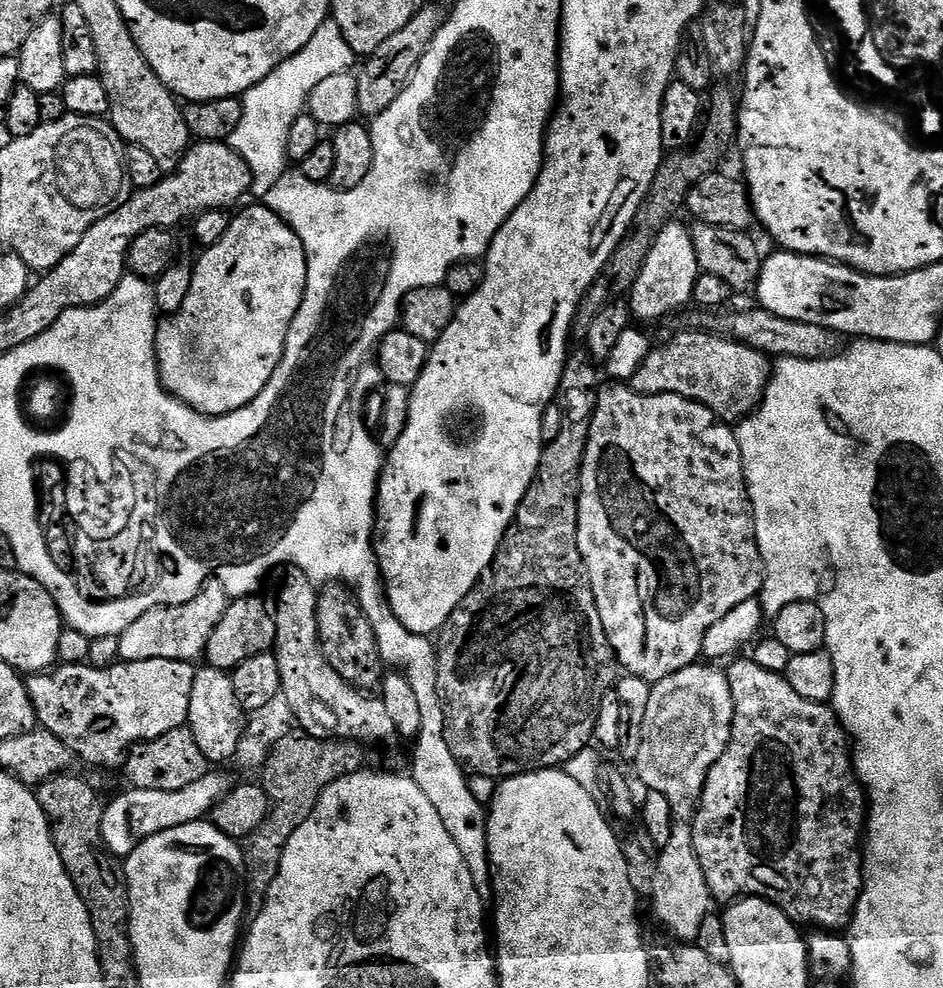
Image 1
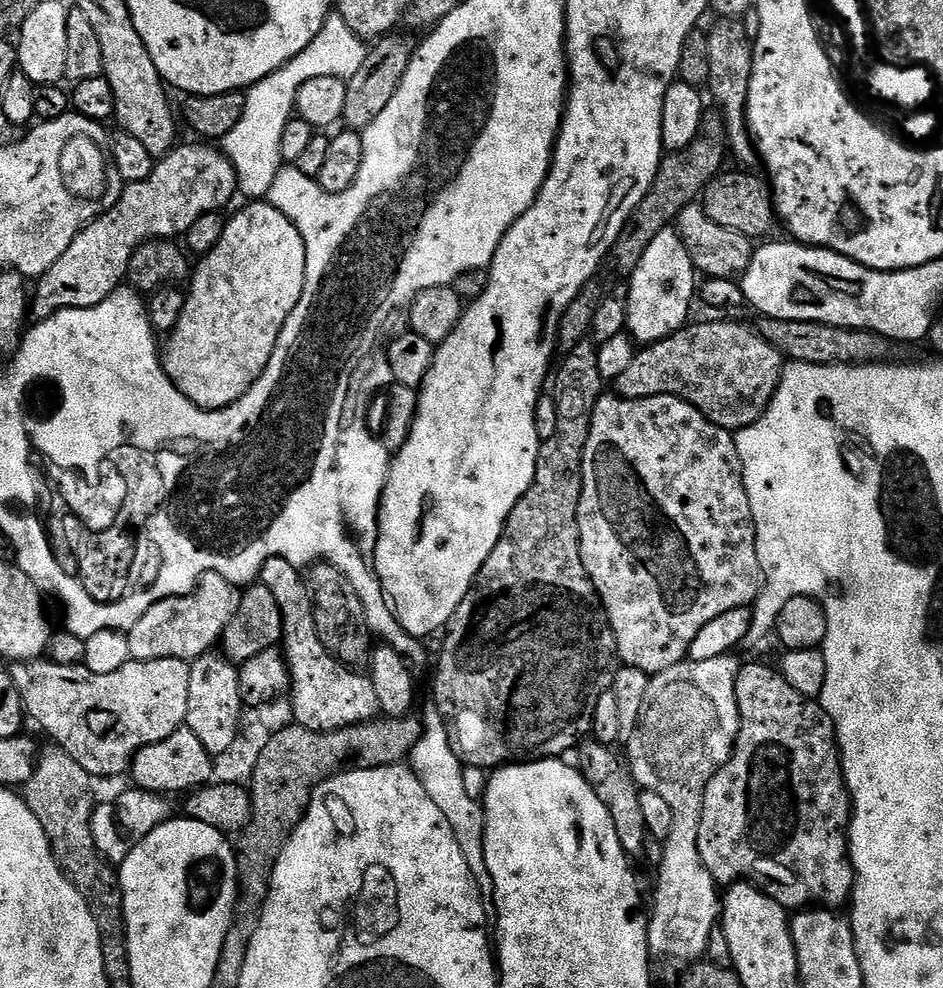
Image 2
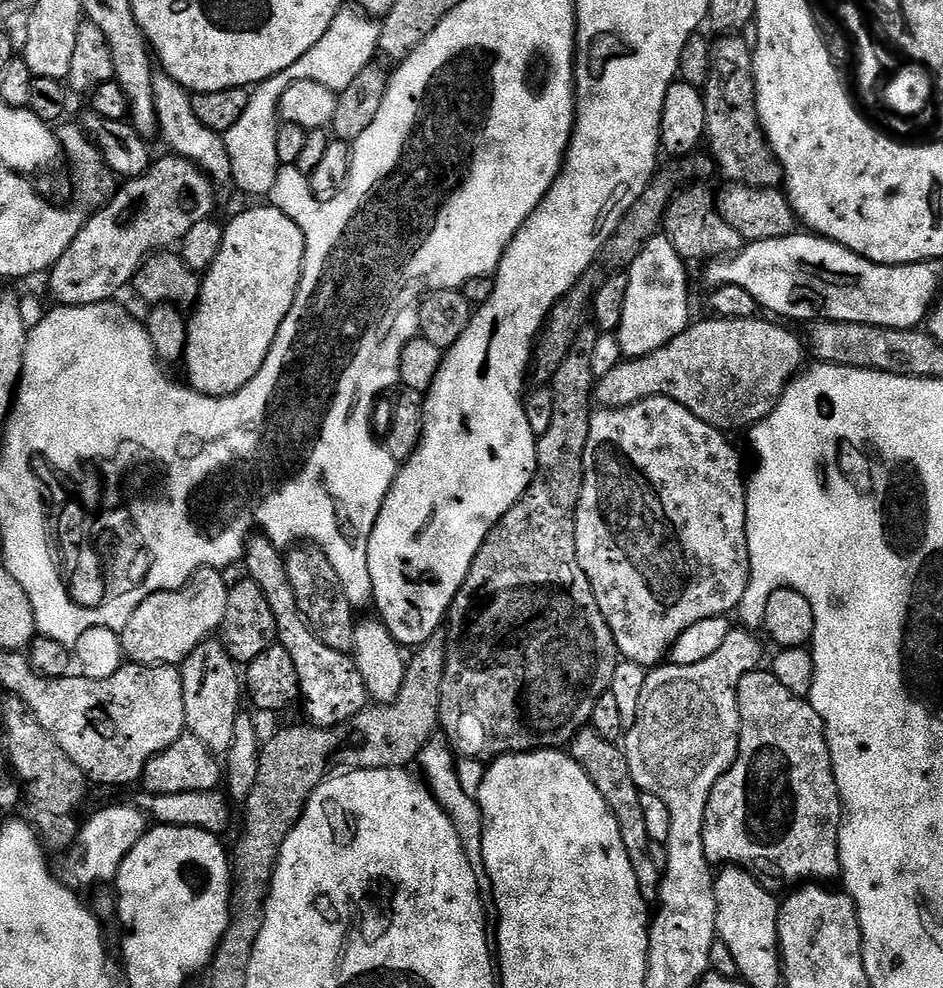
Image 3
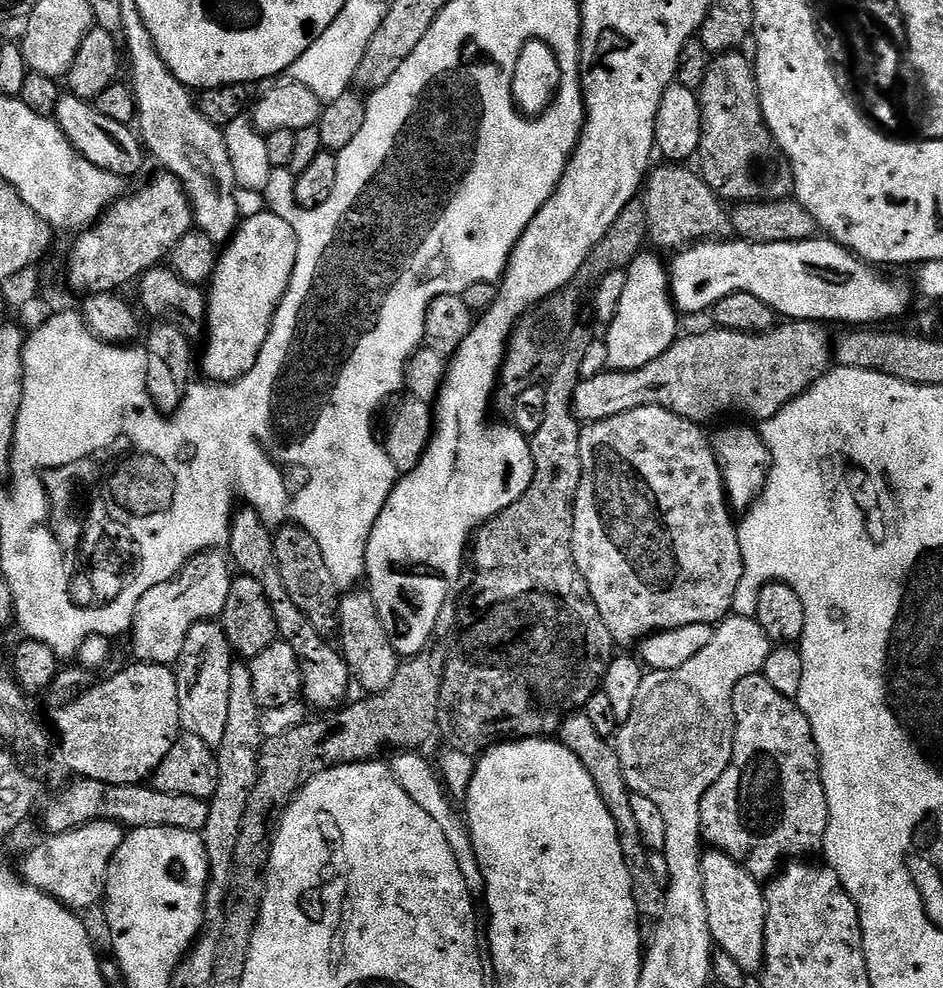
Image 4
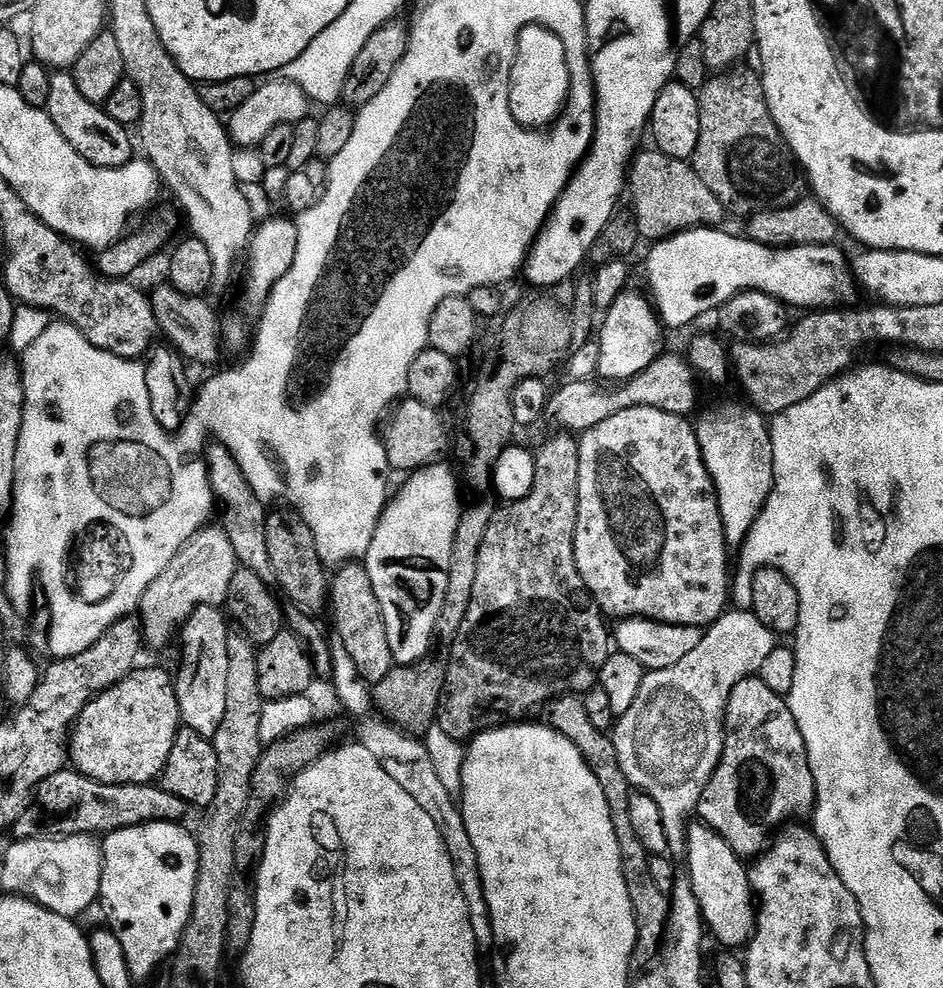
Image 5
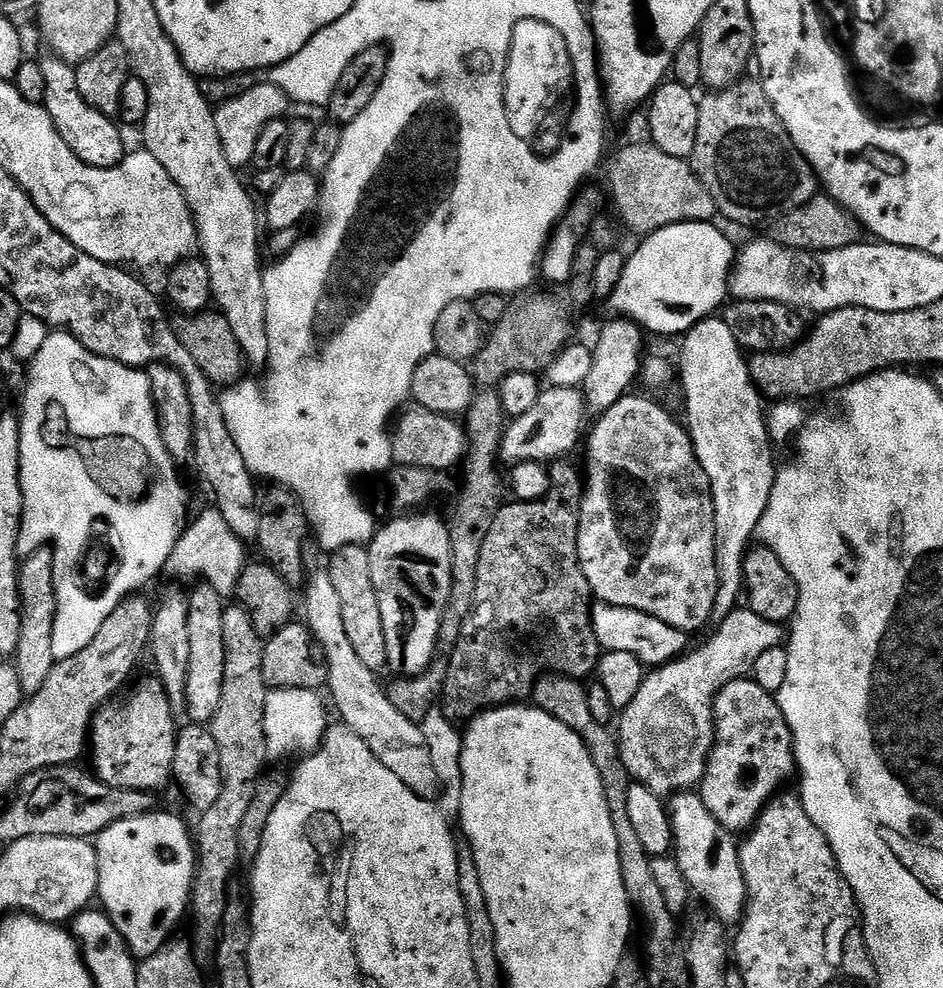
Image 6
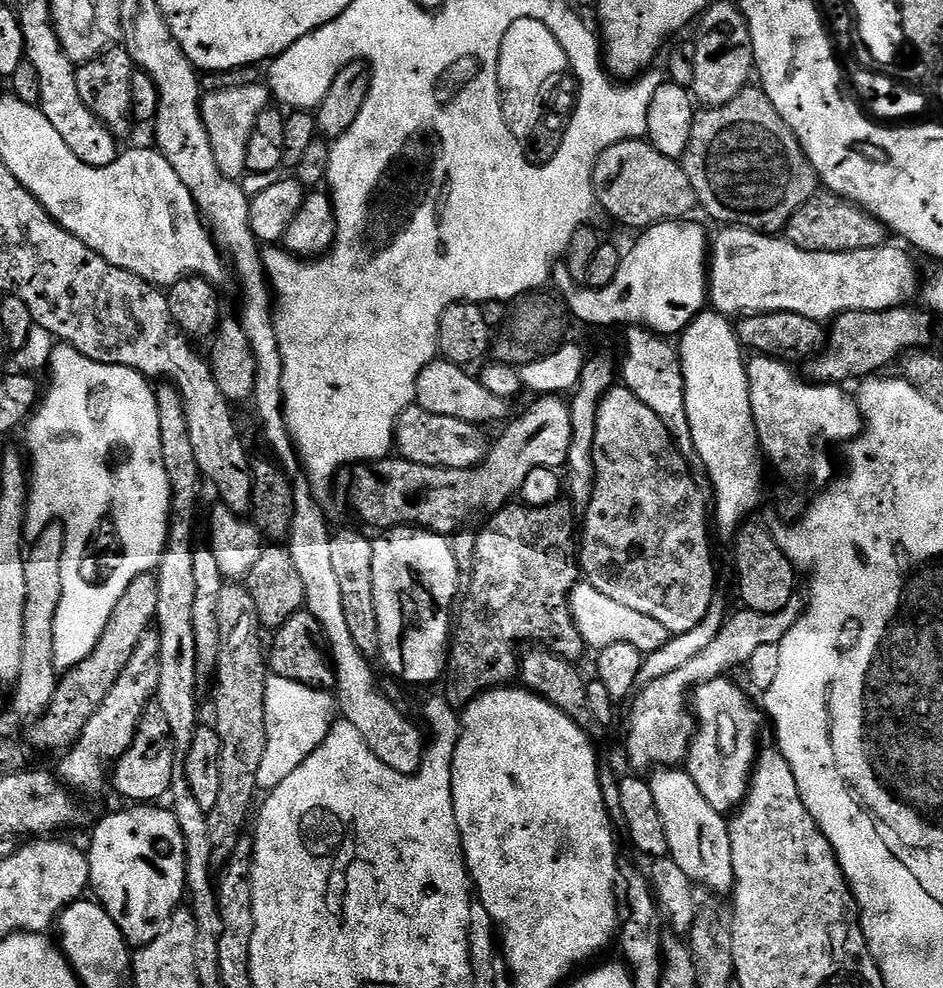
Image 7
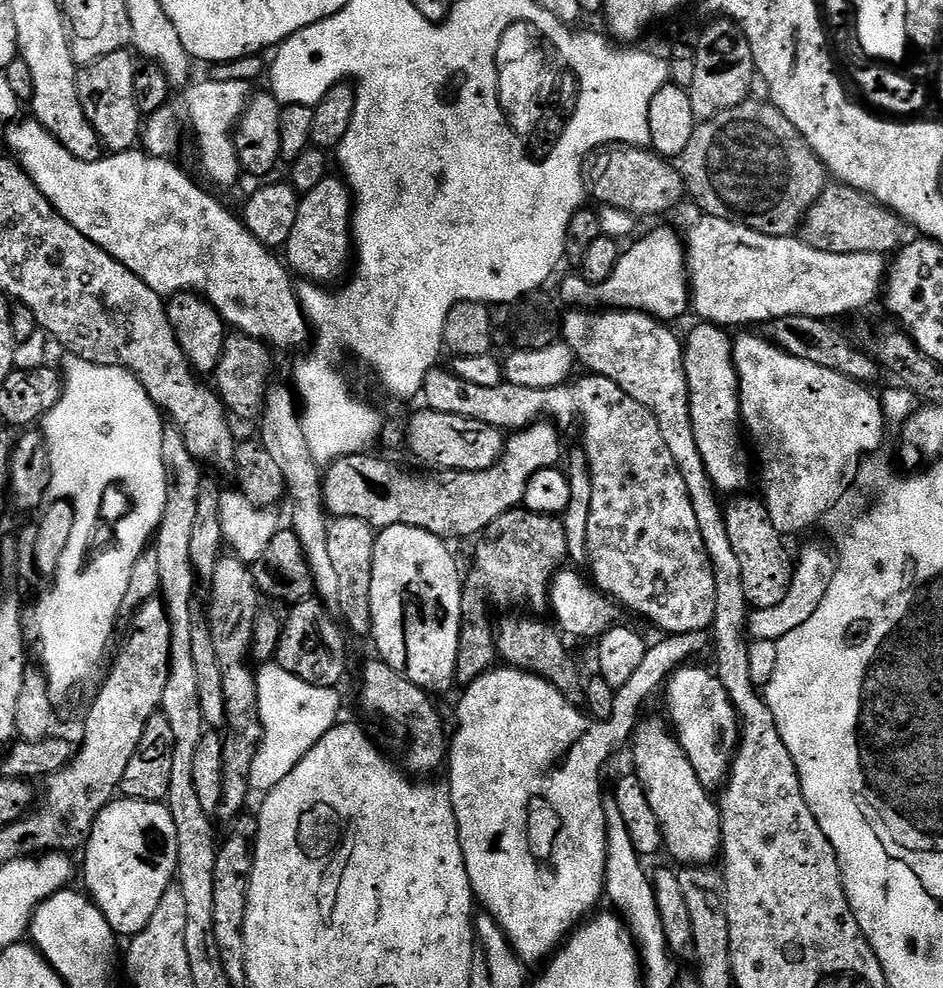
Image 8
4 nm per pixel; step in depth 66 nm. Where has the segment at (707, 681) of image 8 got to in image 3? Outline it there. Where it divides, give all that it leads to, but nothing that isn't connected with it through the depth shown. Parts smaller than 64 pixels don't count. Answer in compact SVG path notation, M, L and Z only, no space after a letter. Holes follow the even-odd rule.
M757 670L747 672L738 682L736 687L738 698L738 710L740 711L740 741L738 742L738 754L736 761L718 778L718 782L712 787L712 793L706 806L704 825L702 826L702 846L704 856L713 866L735 866L751 872L761 881L785 880L788 886L796 886L801 882L832 882L840 876L840 855L837 852L836 834L840 829L840 796L837 794L836 784L833 782L832 759L828 750L828 743L824 737L824 724L818 718L814 706L808 703L803 696L796 696L778 678L774 678L771 671Z

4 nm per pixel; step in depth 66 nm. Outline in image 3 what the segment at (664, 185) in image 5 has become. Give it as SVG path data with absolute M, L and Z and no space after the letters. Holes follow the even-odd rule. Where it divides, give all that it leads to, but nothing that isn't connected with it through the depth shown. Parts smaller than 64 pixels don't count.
M696 182L685 187L668 207L668 214L664 217L662 225L663 235L672 241L672 245L688 262L692 260L711 262L728 258L739 252L746 244L738 234L738 230L734 230L734 226L727 224L720 216L714 192L703 188L702 185L703 183Z

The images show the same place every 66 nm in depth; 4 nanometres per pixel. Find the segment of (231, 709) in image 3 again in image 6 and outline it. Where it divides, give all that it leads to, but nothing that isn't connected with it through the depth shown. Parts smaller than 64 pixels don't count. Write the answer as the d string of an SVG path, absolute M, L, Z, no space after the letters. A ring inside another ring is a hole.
M200 582L195 585L196 589L191 589L188 598L188 617L186 618L188 637L190 637L190 674L186 674L186 716L189 721L207 725L214 718L214 714L218 710L218 701L222 698L222 673L226 670L226 656L225 647L222 639L222 618L224 617L224 610L226 607L225 597L218 594L218 590L214 590L214 586L207 582Z

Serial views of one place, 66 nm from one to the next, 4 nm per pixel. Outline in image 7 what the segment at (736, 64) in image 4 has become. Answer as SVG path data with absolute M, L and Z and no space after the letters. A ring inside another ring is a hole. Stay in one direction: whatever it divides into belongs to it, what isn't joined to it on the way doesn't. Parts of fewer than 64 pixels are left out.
M744 88L722 106L697 111L690 130L690 146L686 146L682 163L686 178L690 178L690 186L696 191L699 207L705 208L720 226L751 228L753 232L765 234L783 233L794 210L818 191L814 166L808 161L794 130L790 130L782 114L774 110L774 102L770 102L763 88Z

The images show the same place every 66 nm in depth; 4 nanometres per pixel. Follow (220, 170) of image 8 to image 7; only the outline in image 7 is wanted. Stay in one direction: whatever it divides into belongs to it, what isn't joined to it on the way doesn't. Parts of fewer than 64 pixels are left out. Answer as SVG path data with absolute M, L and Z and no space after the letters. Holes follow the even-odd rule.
M263 83L250 86L234 86L230 90L209 92L200 101L200 113L210 134L210 146L214 146L214 162L226 178L239 181L246 172L246 150L250 144L250 134L258 118L270 107L270 93Z

